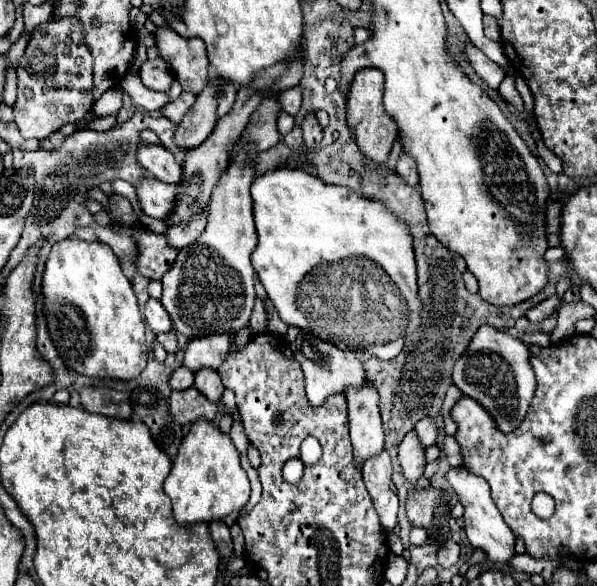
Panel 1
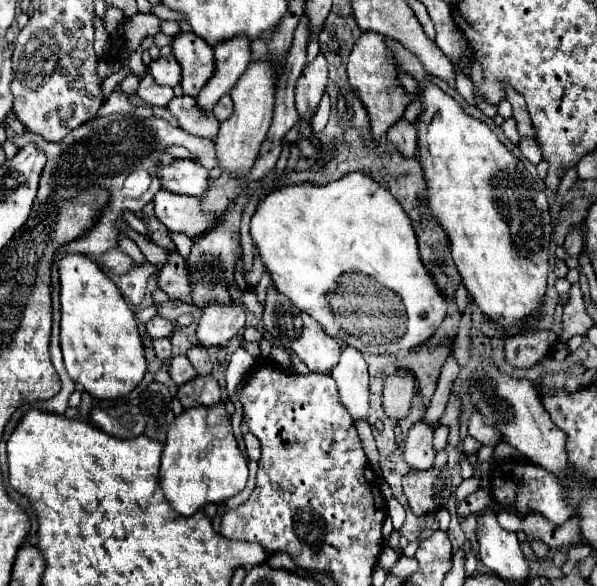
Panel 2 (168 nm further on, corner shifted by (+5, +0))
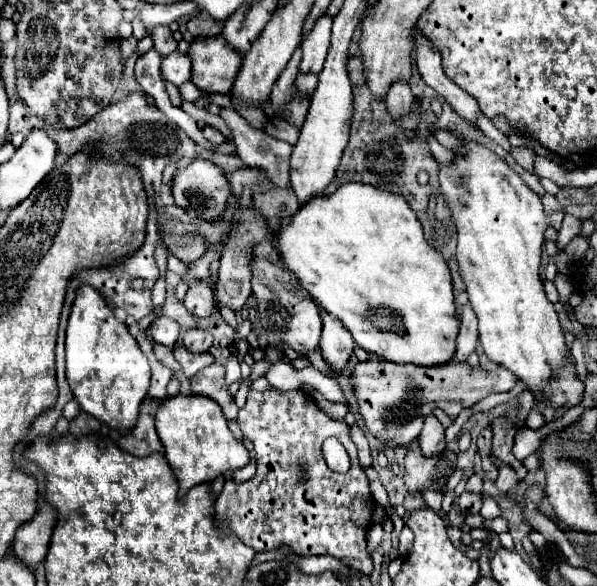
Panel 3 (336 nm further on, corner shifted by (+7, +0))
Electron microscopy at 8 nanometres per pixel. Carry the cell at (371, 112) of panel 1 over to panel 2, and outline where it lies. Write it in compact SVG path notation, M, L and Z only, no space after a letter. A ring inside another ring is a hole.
M363 32L361 38L355 42L349 60L347 60L347 78L351 92L363 102L369 122L371 122L371 136L377 142L377 138L385 136L387 130L403 116L403 110L409 106L411 98L403 90L401 82L397 80L397 70L393 66L391 52L385 48L383 36L375 32Z

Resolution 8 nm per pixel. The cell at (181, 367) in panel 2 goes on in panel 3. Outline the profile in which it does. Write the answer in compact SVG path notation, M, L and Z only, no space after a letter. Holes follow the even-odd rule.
M177 342L175 348L173 348L173 354L175 354L175 360L181 364L183 372L187 378L193 378L201 368L213 364L213 356L209 352L203 352L203 354L191 354L185 350L183 342Z

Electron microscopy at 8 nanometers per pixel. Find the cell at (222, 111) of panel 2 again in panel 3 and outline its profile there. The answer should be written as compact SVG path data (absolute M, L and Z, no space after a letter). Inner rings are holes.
M223 108L219 116L231 128L239 158L245 162L241 166L239 161L239 169L261 168L277 188L287 188L289 186L289 154L293 146L269 136L263 130L249 126L247 120L243 120L235 110Z

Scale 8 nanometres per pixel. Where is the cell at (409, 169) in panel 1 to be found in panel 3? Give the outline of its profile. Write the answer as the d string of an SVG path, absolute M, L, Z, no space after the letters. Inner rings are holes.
M395 80L395 82L389 86L389 90L387 90L385 102L387 102L387 106L389 106L389 112L391 112L395 118L409 114L411 102L413 102L413 94L411 94L409 84L403 82L403 80Z

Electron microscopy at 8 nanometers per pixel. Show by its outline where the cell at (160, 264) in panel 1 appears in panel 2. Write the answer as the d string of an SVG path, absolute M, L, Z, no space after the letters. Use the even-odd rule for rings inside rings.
M167 250L167 262L157 270L155 274L157 288L161 288L169 298L183 298L187 302L187 268L185 258L179 254L179 250Z

